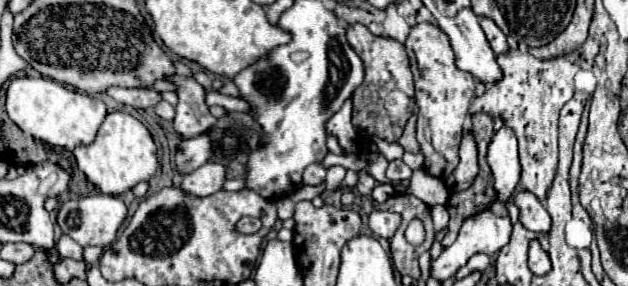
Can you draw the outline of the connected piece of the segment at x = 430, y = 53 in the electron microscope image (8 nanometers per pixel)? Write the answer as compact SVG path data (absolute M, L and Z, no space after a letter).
M418 23L410 29L406 51L410 55L410 68L414 73L418 109L416 138L424 155L424 169L434 177L444 179L459 163L462 125L468 115L470 99L474 97L474 79L472 75L456 67L454 51L448 43L448 37L444 35L444 31L440 31L440 27L432 23Z

